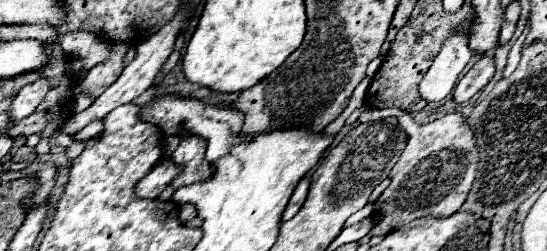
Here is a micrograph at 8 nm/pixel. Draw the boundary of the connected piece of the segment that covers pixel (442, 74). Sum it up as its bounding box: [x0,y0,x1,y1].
[419,30,473,100]

